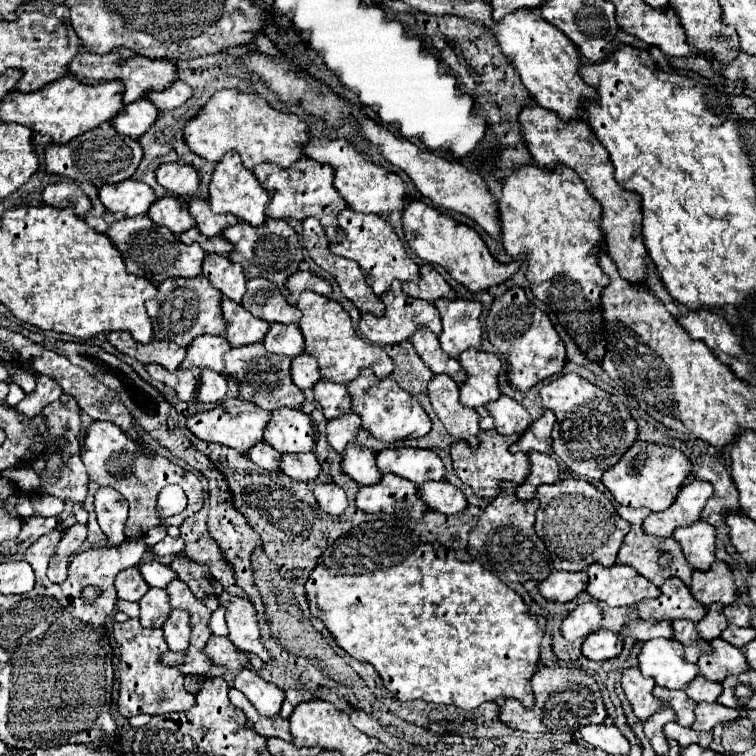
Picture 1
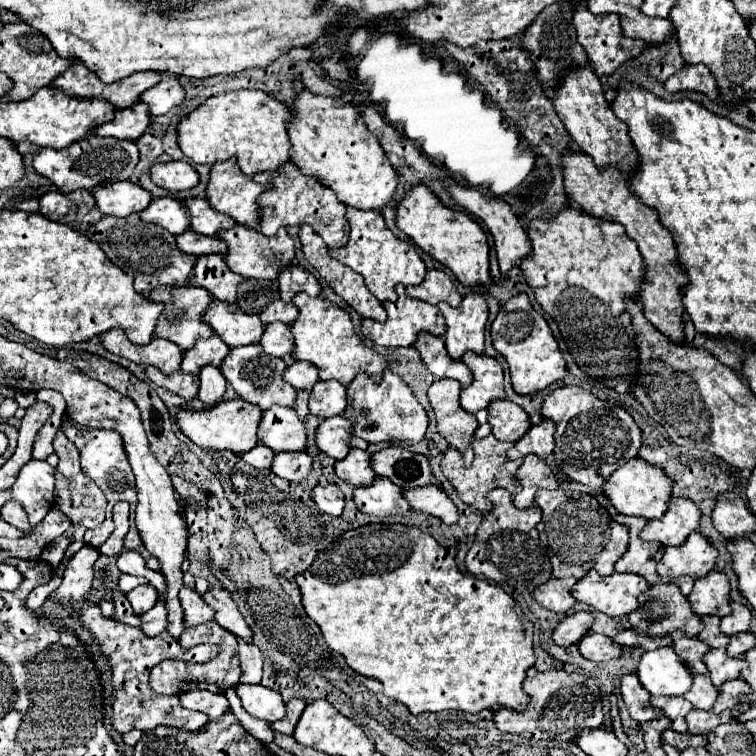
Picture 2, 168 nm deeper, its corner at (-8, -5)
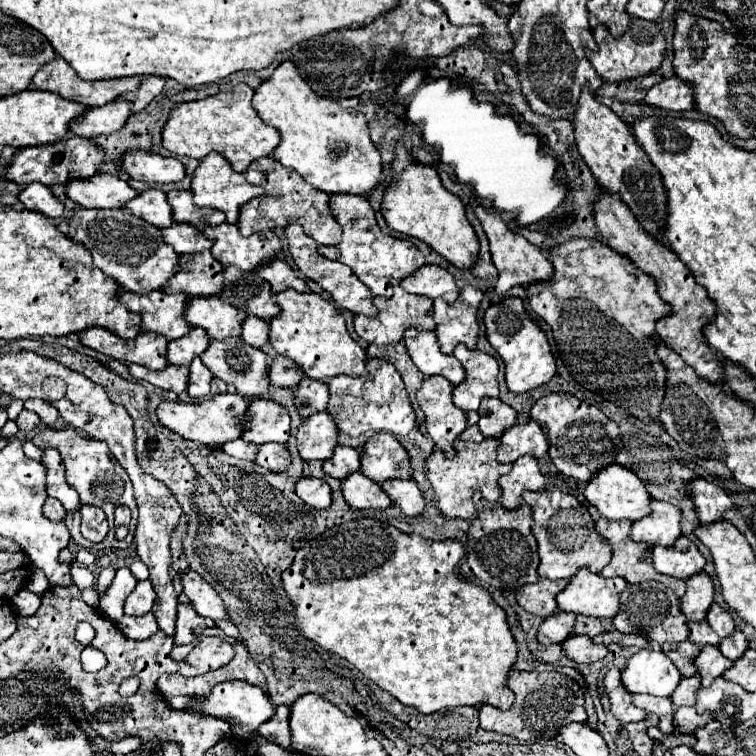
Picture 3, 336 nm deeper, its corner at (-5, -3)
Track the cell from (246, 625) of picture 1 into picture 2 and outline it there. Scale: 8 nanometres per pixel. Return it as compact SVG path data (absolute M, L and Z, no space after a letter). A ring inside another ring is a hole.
M212 587L204 593L206 603L214 609L214 621L228 629L230 633L234 633L236 637L244 639L246 643L252 643L252 629L248 627L248 623L244 621L236 601L232 599L230 591L220 589L220 587Z

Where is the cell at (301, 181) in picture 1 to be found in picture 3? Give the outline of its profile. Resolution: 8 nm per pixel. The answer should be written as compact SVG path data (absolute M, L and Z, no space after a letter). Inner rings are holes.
M261 157L247 167L245 177L251 185L259 185L265 189L265 193L261 197L241 205L237 225L245 237L259 233L263 229L275 229L275 227L287 227L291 223L299 223L303 227L305 235L313 237L319 245L337 245L339 243L341 227L329 211L329 195L311 187L293 169L283 167L273 157Z

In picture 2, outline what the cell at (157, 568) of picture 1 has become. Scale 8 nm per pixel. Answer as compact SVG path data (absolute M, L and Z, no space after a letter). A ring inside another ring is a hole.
M120 575L120 581L118 581L118 587L124 591L124 593L128 593L128 591L132 591L134 587L138 587L140 583L144 583L144 579L142 577L132 577L132 575Z

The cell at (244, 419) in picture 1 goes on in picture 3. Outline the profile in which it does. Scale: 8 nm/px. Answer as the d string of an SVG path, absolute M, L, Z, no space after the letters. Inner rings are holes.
M223 393L223 395L215 395L209 397L201 403L183 403L183 401L163 401L157 407L157 419L159 425L167 427L169 431L203 443L203 445L223 445L231 439L237 439L243 431L243 415L247 411L247 399L237 395L237 393Z

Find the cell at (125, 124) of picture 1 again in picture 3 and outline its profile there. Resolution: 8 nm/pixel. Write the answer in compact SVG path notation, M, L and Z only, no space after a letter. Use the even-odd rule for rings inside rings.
M113 101L107 103L105 107L97 107L97 109L87 109L81 117L73 119L73 123L69 123L69 131L73 135L79 137L95 137L95 135L107 135L107 133L115 133L119 131L125 121L131 115L131 103L127 101Z

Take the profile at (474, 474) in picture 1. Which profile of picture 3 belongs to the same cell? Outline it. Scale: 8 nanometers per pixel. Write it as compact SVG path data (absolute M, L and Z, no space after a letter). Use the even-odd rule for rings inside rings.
M483 439L481 443L471 443L471 441L457 441L455 443L455 457L453 459L445 459L445 455L441 451L433 451L427 461L427 479L433 487L433 501L435 507L439 511L439 515L443 515L445 519L467 519L471 521L477 511L475 505L471 501L475 491L481 491L483 499L487 501L497 501L501 497L501 491L497 489L497 481L501 475L509 473L513 465L501 465L497 461L497 439Z

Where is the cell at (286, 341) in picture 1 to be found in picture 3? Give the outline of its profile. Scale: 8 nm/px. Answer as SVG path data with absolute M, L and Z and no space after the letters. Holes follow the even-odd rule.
M247 315L245 323L241 323L241 327L243 327L241 337L245 339L245 343L249 343L253 347L263 347L269 341L267 339L267 335L269 335L269 323L265 319Z

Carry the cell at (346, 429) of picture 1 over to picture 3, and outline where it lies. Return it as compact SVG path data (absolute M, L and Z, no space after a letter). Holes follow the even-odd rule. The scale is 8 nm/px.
M327 413L309 415L297 431L297 449L303 461L327 461L337 445L337 425Z

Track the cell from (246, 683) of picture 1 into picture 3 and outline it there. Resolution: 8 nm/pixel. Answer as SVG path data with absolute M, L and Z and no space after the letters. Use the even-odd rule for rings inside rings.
M223 681L223 683L215 685L209 695L201 695L201 697L195 697L193 701L189 701L187 709L191 713L201 715L201 717L215 717L215 719L223 719L223 721L231 723L235 727L235 733L241 739L249 739L251 733L261 723L271 719L273 713L275 713L275 707L273 707L271 699L259 687L249 685L245 681Z

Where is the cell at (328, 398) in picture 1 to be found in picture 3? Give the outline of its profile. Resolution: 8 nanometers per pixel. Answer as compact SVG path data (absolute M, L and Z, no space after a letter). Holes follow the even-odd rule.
M301 379L301 383L293 389L293 401L295 401L295 409L297 413L305 419L311 413L319 413L327 409L327 401L329 401L329 391L327 385L323 381L315 381L315 379Z

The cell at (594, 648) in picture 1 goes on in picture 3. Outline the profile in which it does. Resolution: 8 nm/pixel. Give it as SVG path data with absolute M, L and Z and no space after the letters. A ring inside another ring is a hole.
M571 635L561 643L561 647L563 653L575 663L595 663L607 655L607 647L593 643L587 635Z

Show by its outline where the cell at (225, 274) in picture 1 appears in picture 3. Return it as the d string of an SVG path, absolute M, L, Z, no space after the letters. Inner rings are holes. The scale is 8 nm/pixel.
M201 251L197 255L179 255L181 263L177 265L177 275L161 287L169 293L195 295L219 295L223 289L223 265L213 259L211 251Z

